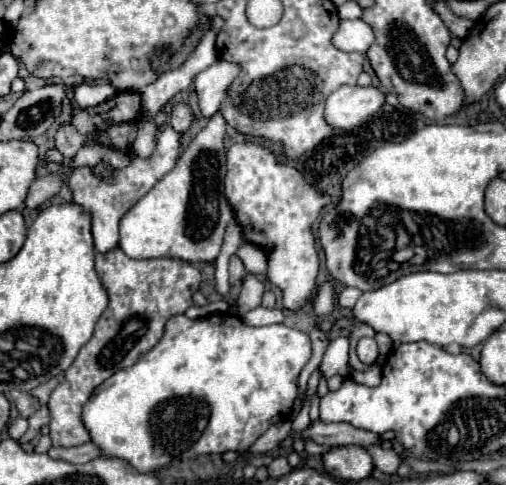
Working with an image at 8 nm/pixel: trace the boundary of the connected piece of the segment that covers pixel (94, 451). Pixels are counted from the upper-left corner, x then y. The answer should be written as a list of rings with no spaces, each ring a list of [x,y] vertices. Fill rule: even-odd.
[[[88,441],[86,445],[78,445],[78,447],[70,447],[70,449],[50,447],[48,455],[54,457],[54,459],[70,461],[70,463],[88,463],[88,461],[92,461],[96,457],[102,457],[102,451],[92,441]]]

